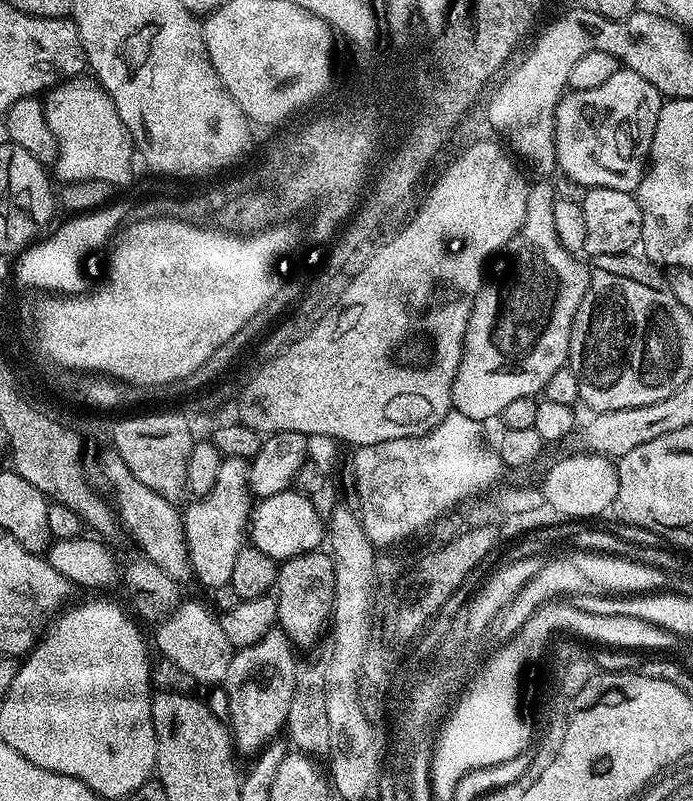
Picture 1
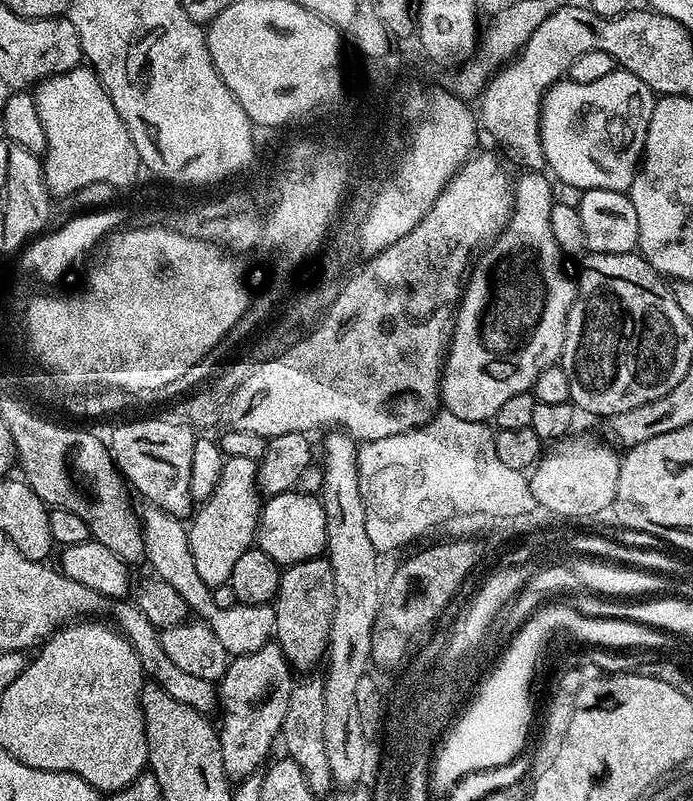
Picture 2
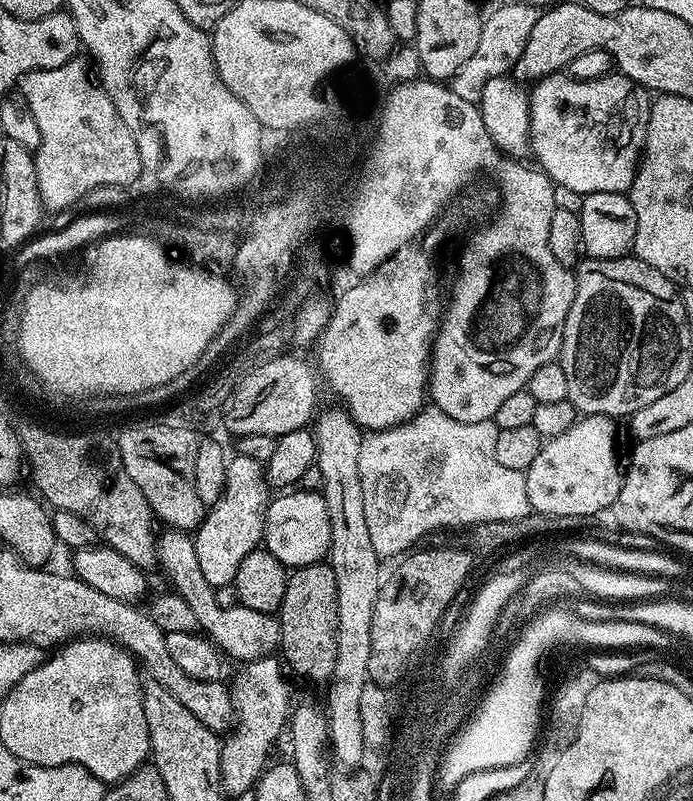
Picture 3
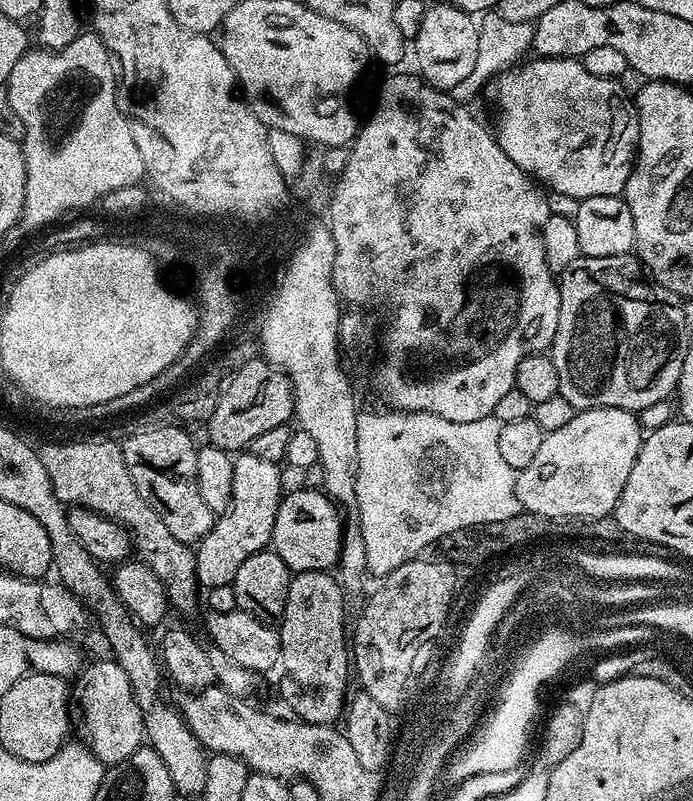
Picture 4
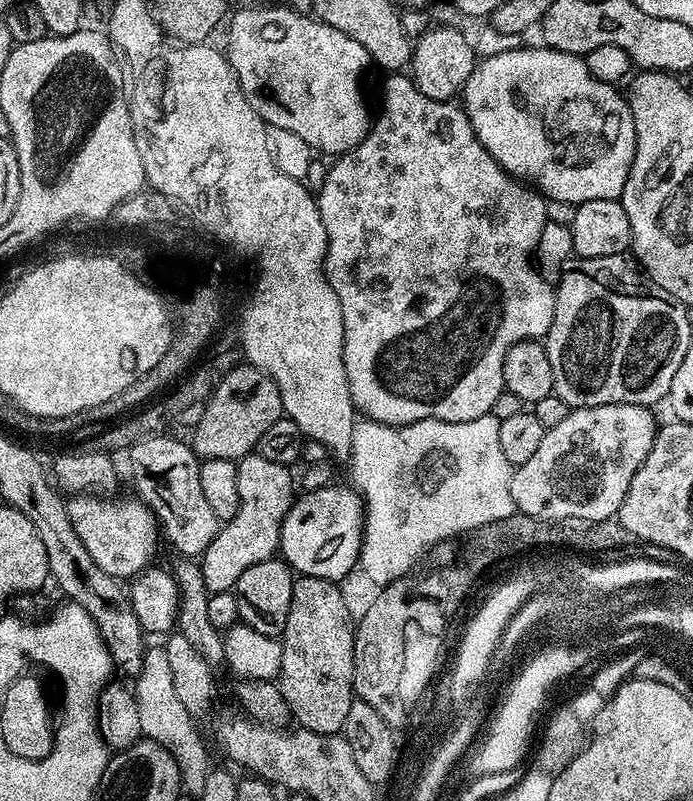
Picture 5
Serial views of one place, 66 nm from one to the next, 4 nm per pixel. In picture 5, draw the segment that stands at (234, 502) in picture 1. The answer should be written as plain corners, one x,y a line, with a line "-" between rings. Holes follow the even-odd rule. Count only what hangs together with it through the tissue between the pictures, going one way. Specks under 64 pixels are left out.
249,454
240,459
236,469
240,499
238,514
221,523
214,542
206,546
198,560
209,593
233,591
238,578
242,578
250,566
273,559
279,553
282,522
294,499
294,476
288,473
291,472
289,465
269,462
266,458

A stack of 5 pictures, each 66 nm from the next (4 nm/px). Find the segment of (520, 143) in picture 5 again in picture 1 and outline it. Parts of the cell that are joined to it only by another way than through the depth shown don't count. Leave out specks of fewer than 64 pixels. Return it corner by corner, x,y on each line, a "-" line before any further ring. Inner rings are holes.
621,67
614,74
610,74
610,78
606,78
606,82
602,82
602,86
594,86
594,90
586,90
585,92
569,91
560,97
560,104
556,107
556,163
559,171
563,175
569,176
570,179
583,184
585,189
589,188
609,188
610,190
622,190
623,192
635,193
640,186
640,180
644,177
646,165
650,159
652,151
652,139
654,138
654,126
658,126
658,114
660,113
660,105
662,97
660,92
650,86
650,82
646,82
646,78
642,78
642,74
634,74
629,68

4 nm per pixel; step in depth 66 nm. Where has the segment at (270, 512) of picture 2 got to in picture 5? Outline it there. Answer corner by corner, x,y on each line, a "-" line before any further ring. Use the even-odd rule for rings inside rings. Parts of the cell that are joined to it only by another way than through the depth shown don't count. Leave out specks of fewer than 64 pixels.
336,487
304,492
293,499
282,522
279,551
293,573
340,582
360,563
360,547
364,541
364,501
355,488

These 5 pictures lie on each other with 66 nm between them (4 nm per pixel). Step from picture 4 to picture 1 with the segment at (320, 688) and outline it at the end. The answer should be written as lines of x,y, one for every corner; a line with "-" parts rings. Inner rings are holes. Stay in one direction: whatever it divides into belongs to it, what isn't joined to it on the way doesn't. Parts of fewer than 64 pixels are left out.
324,550
298,554
277,567
274,589
278,602
276,618
279,627
287,632
293,645
314,643
316,635
331,621
335,585
336,561

